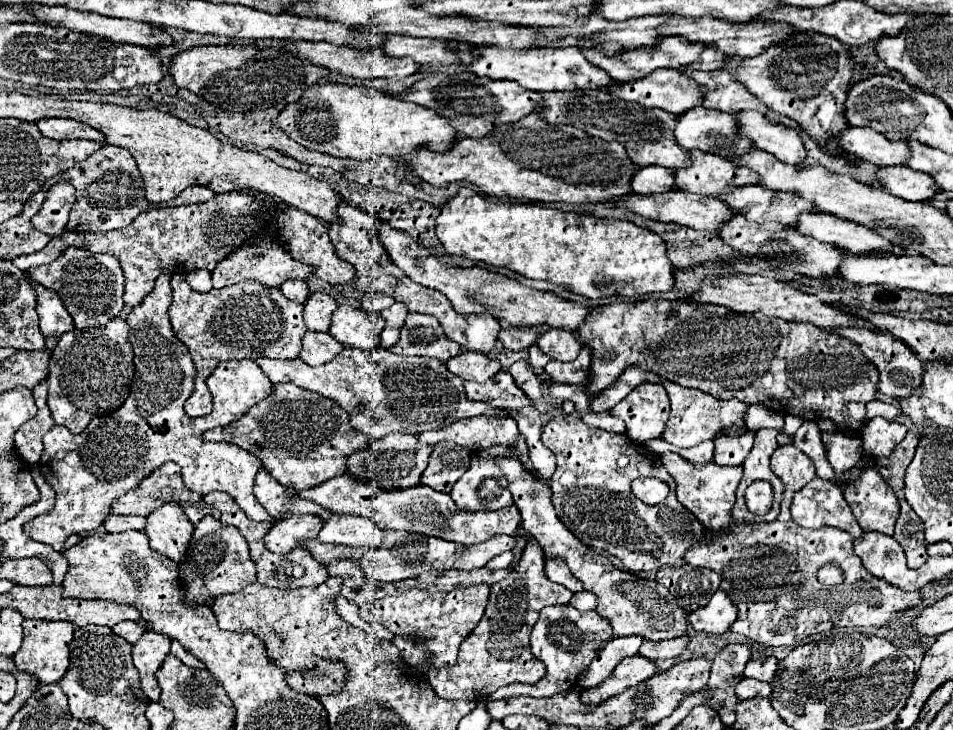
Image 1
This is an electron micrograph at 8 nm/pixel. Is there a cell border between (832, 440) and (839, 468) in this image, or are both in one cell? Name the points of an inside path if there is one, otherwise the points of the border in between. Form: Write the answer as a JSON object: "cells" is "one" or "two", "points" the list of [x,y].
{"cells":"one","points":[[840,454]]}

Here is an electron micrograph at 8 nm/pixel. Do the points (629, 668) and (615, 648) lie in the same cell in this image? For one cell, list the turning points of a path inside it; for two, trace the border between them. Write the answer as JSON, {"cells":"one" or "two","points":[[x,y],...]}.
{"cells":"two","points":[[579,688],[601,685],[606,680],[606,677],[612,674],[612,671],[614,671],[620,661],[623,661],[626,657],[633,657],[638,654]]}

